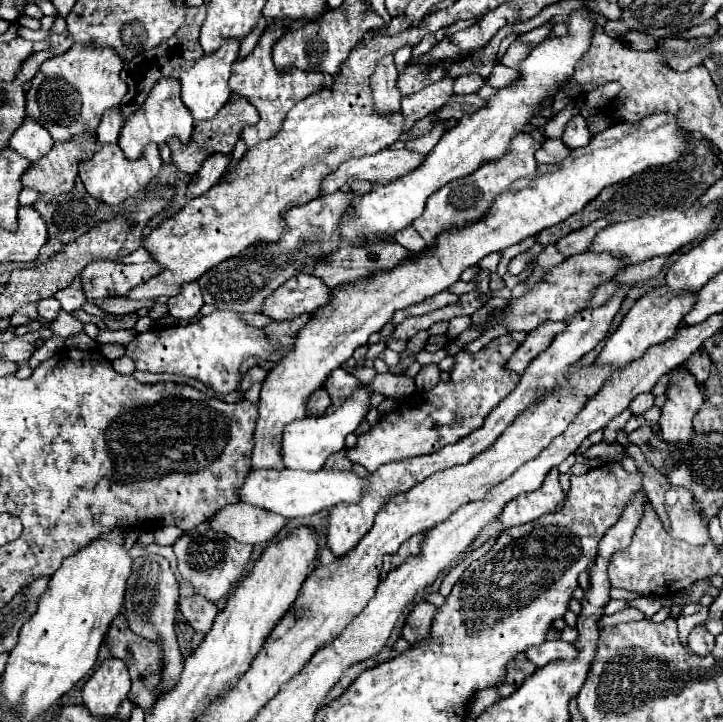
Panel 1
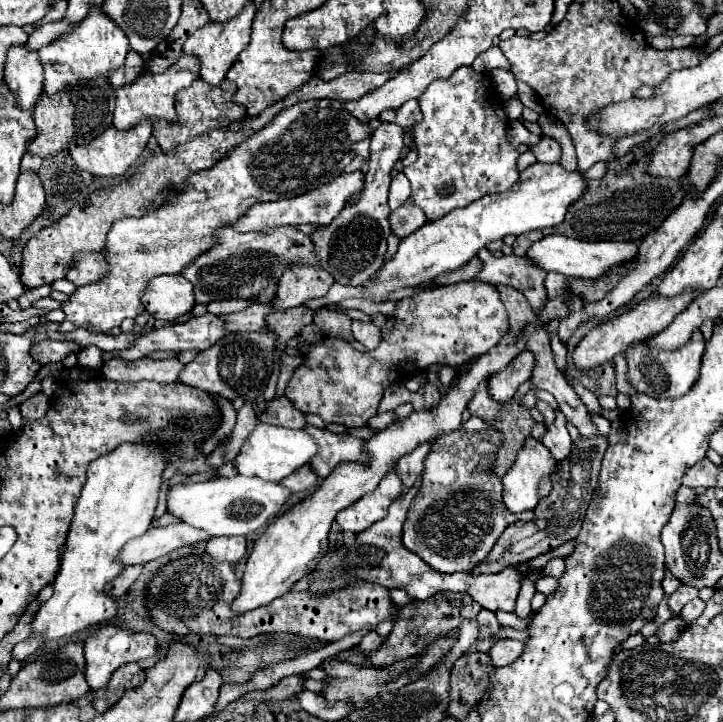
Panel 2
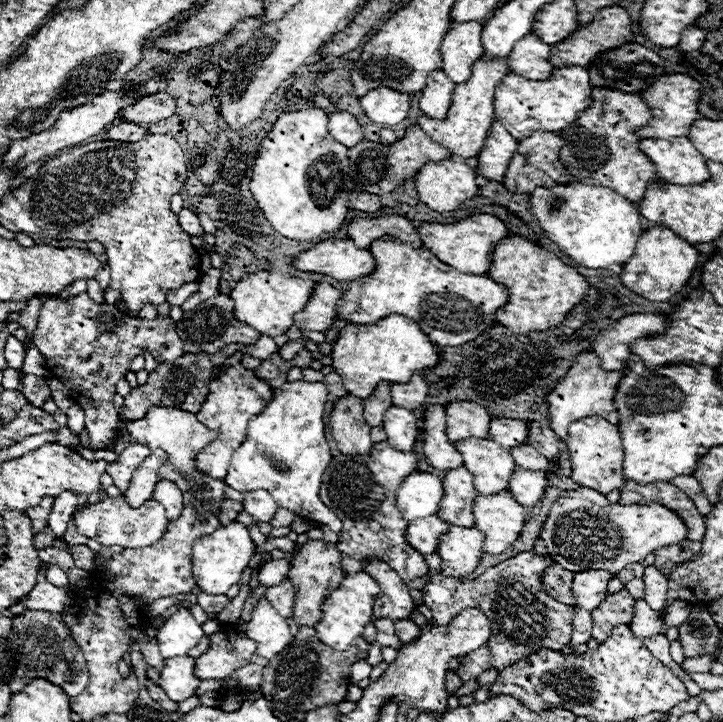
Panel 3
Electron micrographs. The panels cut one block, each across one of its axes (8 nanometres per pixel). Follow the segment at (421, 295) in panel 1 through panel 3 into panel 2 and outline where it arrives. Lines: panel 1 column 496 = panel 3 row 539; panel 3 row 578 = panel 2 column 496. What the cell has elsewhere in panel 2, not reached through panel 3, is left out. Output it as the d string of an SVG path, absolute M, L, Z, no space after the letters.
M536 162L528 166L508 192L490 194L466 208L456 208L444 218L424 224L410 236L402 238L394 258L382 266L376 278L370 278L364 284L366 298L382 302L396 288L420 286L444 272L452 272L472 260L488 242L502 240L506 234L524 234L514 230L538 230L560 224L568 206L586 190L586 184L588 180L580 172L566 172L560 164Z

